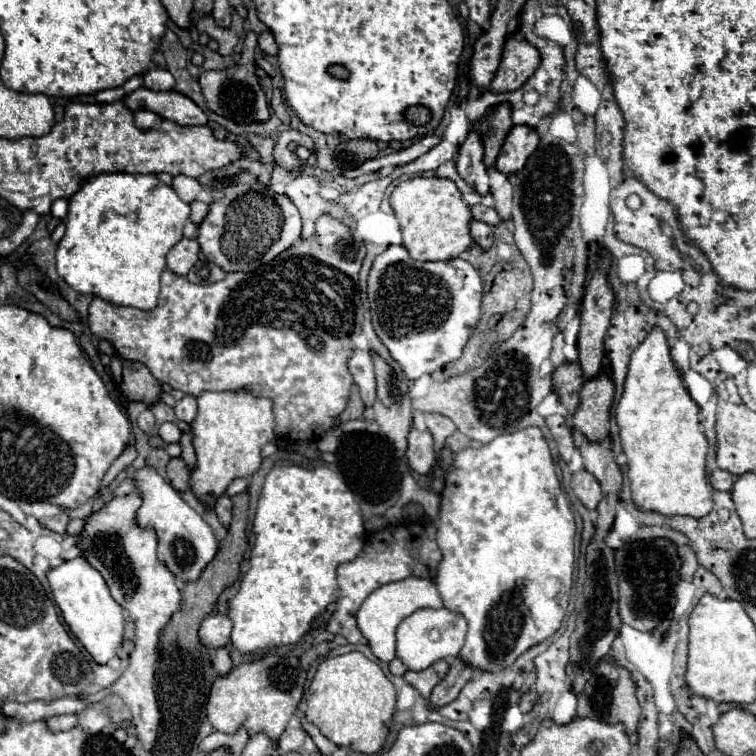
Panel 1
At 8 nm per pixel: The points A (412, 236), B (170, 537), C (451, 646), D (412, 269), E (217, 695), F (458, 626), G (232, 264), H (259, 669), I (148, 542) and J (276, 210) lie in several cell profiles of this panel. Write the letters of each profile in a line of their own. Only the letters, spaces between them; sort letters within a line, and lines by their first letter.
A
B
C F
D
E H
G J
I

